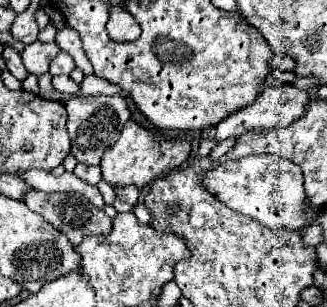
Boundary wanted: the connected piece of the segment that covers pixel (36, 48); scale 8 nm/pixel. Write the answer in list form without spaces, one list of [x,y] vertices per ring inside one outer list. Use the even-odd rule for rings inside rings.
[[[34,41],[34,43],[26,45],[26,49],[22,53],[22,59],[24,59],[24,65],[30,73],[44,75],[44,73],[48,73],[50,61],[58,55],[58,51],[62,51],[62,49],[58,47],[56,41],[52,41],[52,43]]]

